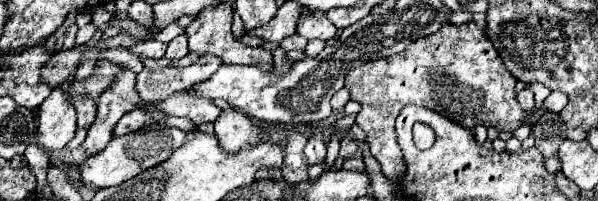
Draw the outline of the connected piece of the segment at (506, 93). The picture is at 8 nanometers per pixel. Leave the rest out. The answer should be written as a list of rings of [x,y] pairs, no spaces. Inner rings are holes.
[[[475,22],[459,26],[445,24],[439,32],[415,40],[401,54],[361,64],[345,76],[345,88],[351,92],[351,100],[363,106],[357,114],[357,124],[367,134],[371,154],[381,164],[383,174],[395,184],[405,176],[405,160],[393,132],[395,118],[403,106],[415,104],[441,112],[465,128],[475,128],[479,120],[485,126],[513,132],[523,124],[533,126],[547,112],[543,106],[537,110],[523,110],[515,98],[515,84],[517,80],[507,72],[491,40]]]

